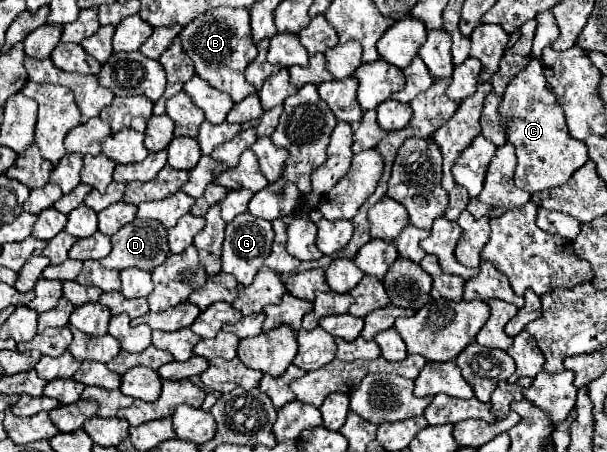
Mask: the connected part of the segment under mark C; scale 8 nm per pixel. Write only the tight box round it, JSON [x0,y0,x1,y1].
[500,60,586,192]

